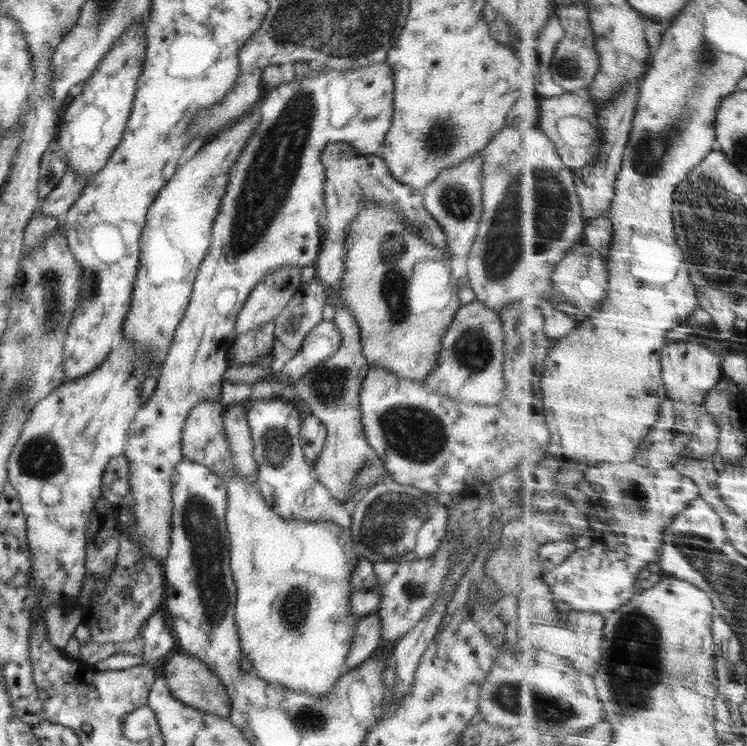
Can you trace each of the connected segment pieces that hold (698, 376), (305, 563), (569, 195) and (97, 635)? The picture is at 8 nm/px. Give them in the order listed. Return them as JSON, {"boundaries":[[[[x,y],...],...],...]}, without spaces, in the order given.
{"boundaries":[[[[680,340],[666,342],[662,350],[663,377],[667,384],[669,398],[686,404],[704,404],[712,388],[718,386],[726,375],[723,367],[724,356],[714,352],[706,344]]],[[[202,400],[188,413],[188,416],[182,428],[181,450],[184,459],[188,459],[198,464],[203,464],[206,468],[213,470],[214,473],[220,475],[224,479],[224,487],[228,489],[228,508],[225,515],[227,532],[230,540],[230,568],[233,575],[235,586],[237,587],[236,604],[235,604],[235,622],[238,628],[239,646],[242,656],[246,657],[253,666],[254,674],[266,680],[270,684],[283,685],[284,688],[298,692],[298,694],[310,694],[314,698],[322,698],[328,692],[334,690],[338,676],[342,676],[348,668],[344,667],[348,654],[352,647],[352,634],[356,630],[356,624],[360,616],[354,614],[354,611],[348,607],[350,604],[350,595],[352,595],[352,586],[350,585],[352,570],[356,566],[356,561],[362,558],[355,552],[354,540],[351,531],[348,528],[342,528],[338,524],[326,522],[324,520],[306,521],[306,520],[285,520],[268,508],[267,501],[264,500],[262,494],[258,492],[252,484],[244,484],[236,478],[234,474],[234,466],[230,460],[230,450],[228,450],[228,440],[224,434],[224,410],[221,402],[216,400]]],[[[518,125],[497,132],[486,144],[486,148],[479,152],[484,159],[482,214],[476,240],[467,254],[468,286],[472,288],[476,301],[495,310],[515,301],[545,301],[552,294],[558,298],[561,311],[582,322],[590,314],[568,303],[564,295],[558,297],[554,289],[556,268],[572,248],[585,243],[587,226],[574,170],[560,158],[558,152],[560,150],[555,141],[540,126]]],[[[126,531],[118,545],[118,553],[109,576],[103,580],[87,573],[78,597],[79,606],[85,610],[82,622],[90,628],[91,640],[97,643],[120,644],[138,636],[146,619],[161,608],[165,600],[162,562],[155,558],[141,558],[141,546],[130,541]]]]}

